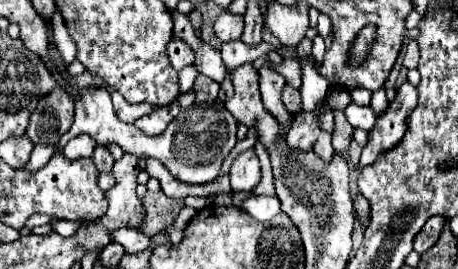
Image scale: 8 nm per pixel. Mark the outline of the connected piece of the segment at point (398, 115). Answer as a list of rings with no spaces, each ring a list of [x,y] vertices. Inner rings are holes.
[[[403,82],[403,84],[399,86],[395,98],[389,102],[387,110],[377,118],[375,126],[369,130],[369,140],[367,140],[367,146],[363,148],[359,170],[361,170],[363,166],[371,164],[371,162],[381,154],[381,152],[393,148],[393,146],[403,138],[403,134],[405,134],[405,130],[407,130],[407,118],[409,118],[409,114],[413,112],[415,106],[417,106],[417,90],[415,90],[415,86],[411,86],[409,82]]]

